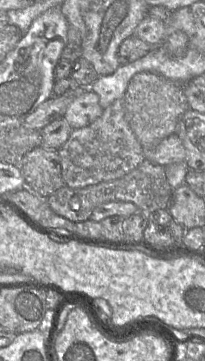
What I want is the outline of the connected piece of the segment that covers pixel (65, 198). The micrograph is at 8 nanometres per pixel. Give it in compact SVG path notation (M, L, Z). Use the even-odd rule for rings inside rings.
M145 159L136 169L119 179L100 182L84 188L70 188L64 185L51 194L46 201L57 215L77 223L90 219L95 207L111 201L131 202L143 213L168 209L172 195L173 190L166 178L164 166Z

